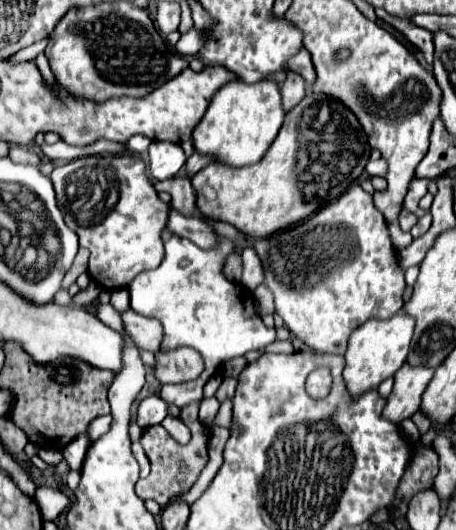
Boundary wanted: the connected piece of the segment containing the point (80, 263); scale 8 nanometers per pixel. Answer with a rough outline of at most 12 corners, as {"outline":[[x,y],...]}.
{"outline":[[79,249],[61,287],[69,289],[87,271],[89,251]]}

